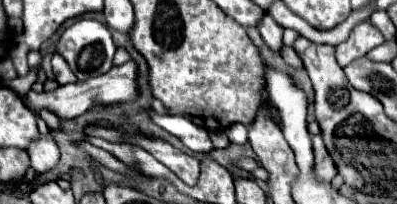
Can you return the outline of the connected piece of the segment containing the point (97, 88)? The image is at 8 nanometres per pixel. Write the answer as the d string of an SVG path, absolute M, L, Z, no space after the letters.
M128 61L120 67L112 67L106 75L100 75L100 77L94 77L94 79L76 81L72 85L60 85L54 91L44 91L44 93L28 91L26 93L26 97L28 97L28 101L30 101L36 115L42 107L48 107L58 117L78 117L78 115L86 113L90 107L132 101L132 99L136 99L136 95L138 95L138 91L136 91L136 65L132 61Z

